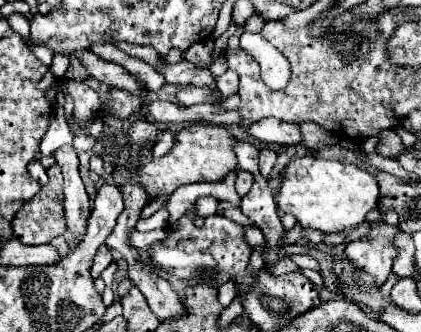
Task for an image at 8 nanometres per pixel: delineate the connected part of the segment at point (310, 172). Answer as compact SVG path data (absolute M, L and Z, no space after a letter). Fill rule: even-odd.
M305 156L293 158L285 170L277 194L281 214L293 214L301 226L319 230L323 234L343 232L361 224L373 208L377 208L379 184L377 178L353 164L331 162L325 158Z

